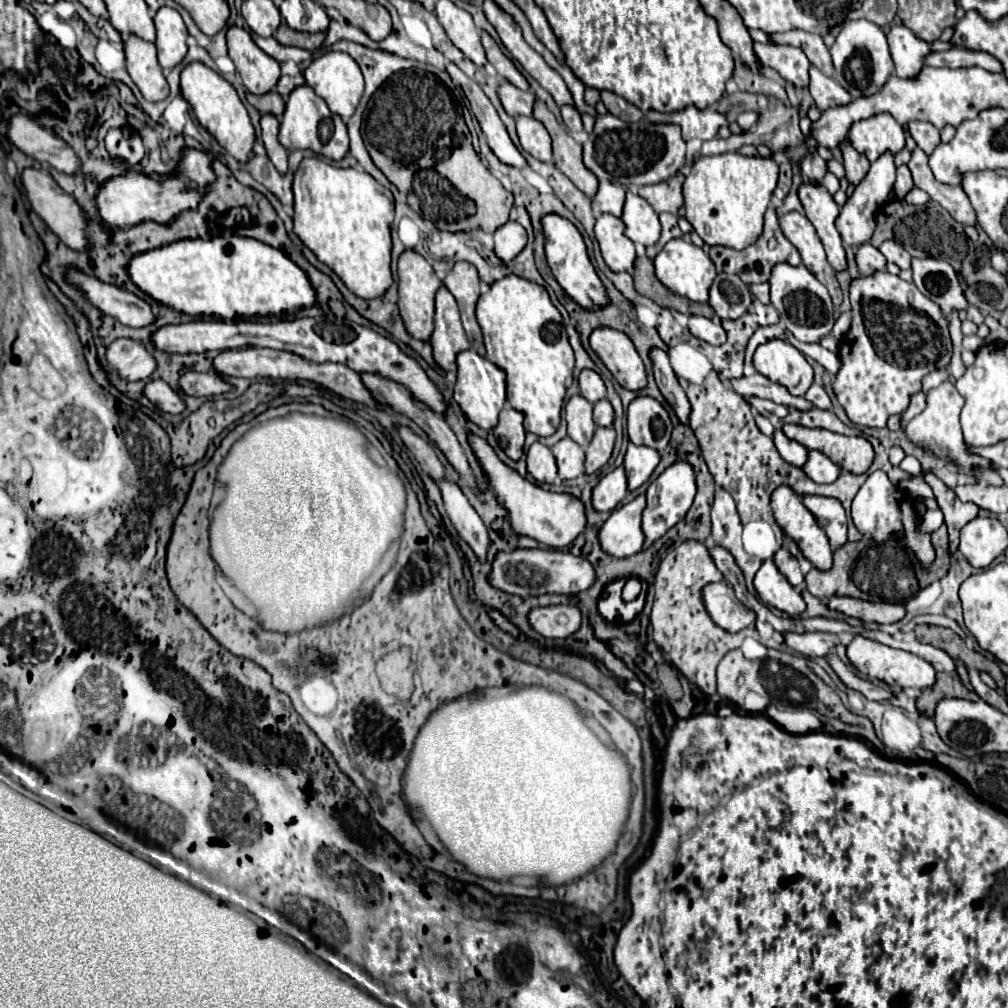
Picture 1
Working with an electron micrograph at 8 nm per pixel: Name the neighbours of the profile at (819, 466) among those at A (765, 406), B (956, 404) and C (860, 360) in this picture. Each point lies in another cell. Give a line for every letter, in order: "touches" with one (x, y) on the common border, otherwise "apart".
A: apart
B: apart
C: apart

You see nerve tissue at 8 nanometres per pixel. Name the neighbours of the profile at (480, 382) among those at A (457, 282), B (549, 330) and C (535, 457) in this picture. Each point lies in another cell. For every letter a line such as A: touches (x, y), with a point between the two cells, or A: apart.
A: touches (477, 352)
B: touches (503, 372)
C: apart

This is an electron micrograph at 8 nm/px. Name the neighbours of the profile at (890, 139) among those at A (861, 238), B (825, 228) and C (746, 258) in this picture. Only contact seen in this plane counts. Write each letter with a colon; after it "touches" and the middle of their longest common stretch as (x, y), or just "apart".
A: touches (882, 153)
B: apart
C: apart

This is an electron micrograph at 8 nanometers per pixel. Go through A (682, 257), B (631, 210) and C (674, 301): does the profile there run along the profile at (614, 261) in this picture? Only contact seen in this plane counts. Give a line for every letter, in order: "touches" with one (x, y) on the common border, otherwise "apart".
A: apart
B: touches (624, 232)
C: touches (633, 264)

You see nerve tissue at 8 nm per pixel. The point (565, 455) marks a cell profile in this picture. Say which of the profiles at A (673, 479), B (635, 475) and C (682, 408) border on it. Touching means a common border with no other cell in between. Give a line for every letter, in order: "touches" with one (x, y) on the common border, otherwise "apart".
A: apart
B: apart
C: apart

